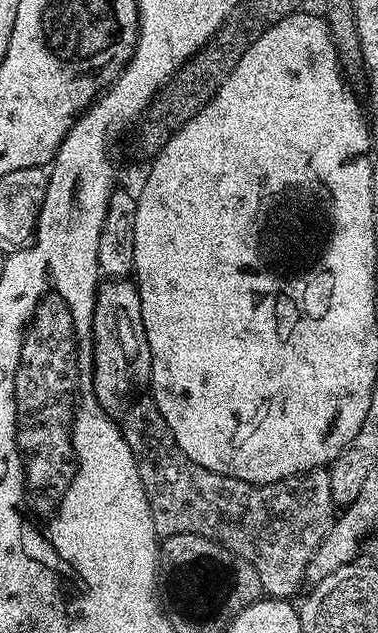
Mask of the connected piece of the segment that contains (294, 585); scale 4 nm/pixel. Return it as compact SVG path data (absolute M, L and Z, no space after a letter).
M147 398L131 405L121 421L121 431L141 474L156 536L197 534L201 538L209 538L222 548L228 548L258 570L261 586L268 597L291 598L299 587L304 587L309 560L321 546L325 534L329 534L335 525L337 515L331 473L326 467L314 468L312 472L290 476L272 484L250 484L232 476L222 476L193 462L193 458L177 447L165 418L161 418L161 410L157 410L157 406Z

